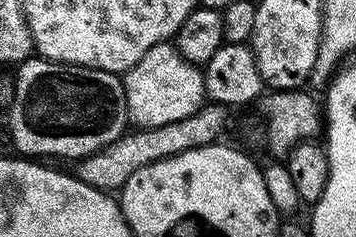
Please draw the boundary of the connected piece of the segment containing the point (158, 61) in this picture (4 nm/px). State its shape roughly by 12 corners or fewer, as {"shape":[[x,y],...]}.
{"shape":[[172,42],[122,79],[137,129],[166,126],[206,100],[203,71]]}

